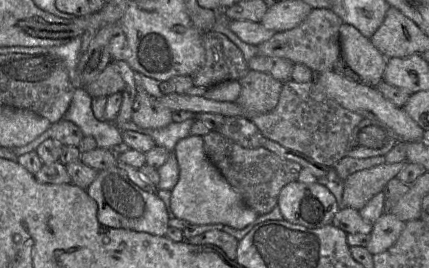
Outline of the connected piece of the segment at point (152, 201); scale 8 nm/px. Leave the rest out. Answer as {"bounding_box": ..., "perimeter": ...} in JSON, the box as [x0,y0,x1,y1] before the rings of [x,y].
{"bounding_box":[86,166,169,236],"perimeter":[[[117,166],[99,171],[86,191],[97,203],[97,219],[103,226],[130,229],[157,236],[164,236],[169,228],[169,214],[164,202],[157,194],[139,188],[127,173]]]}

